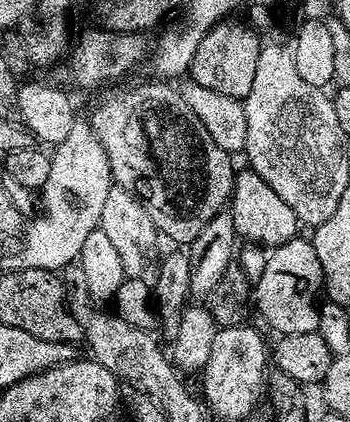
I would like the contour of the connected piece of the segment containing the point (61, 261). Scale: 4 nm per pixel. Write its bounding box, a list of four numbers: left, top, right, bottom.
[18,120,114,272]

